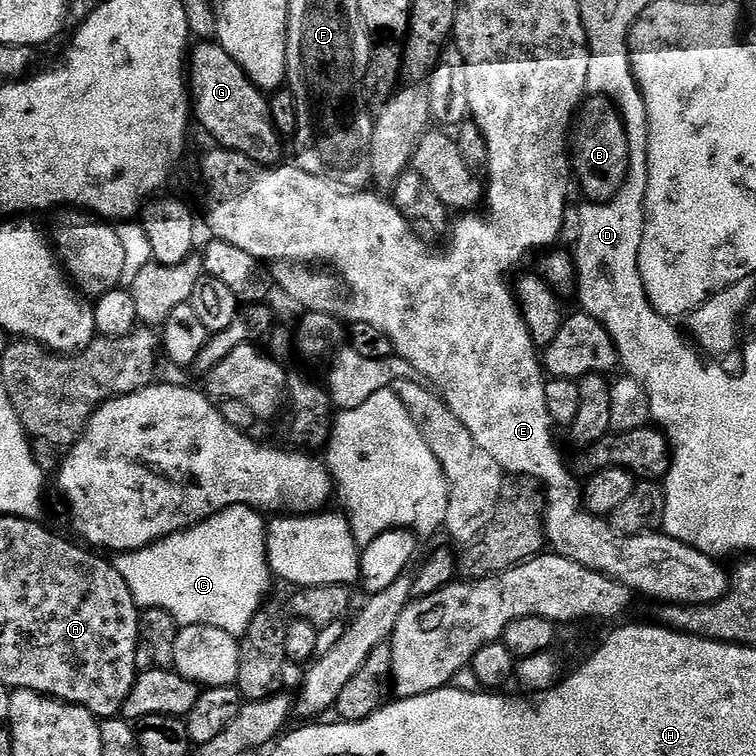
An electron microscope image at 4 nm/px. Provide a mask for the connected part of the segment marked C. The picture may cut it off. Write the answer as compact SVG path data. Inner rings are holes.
M235 504L142 550L119 553L114 563L141 609L161 608L174 617L177 625L209 624L239 638L265 607L264 599L274 583L267 560L267 534L266 520L261 513L247 504Z

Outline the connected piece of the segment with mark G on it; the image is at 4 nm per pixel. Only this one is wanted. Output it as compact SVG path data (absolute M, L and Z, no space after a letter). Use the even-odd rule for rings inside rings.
M200 42L196 45L191 49L190 63L186 68L186 75L190 81L190 99L194 105L195 123L201 124L220 143L217 145L223 151L237 152L250 158L255 164L261 164L267 168L279 165L285 159L285 141L275 128L269 97L242 70L242 66L238 66L238 62L234 62L234 58L226 54L226 50L219 42Z

